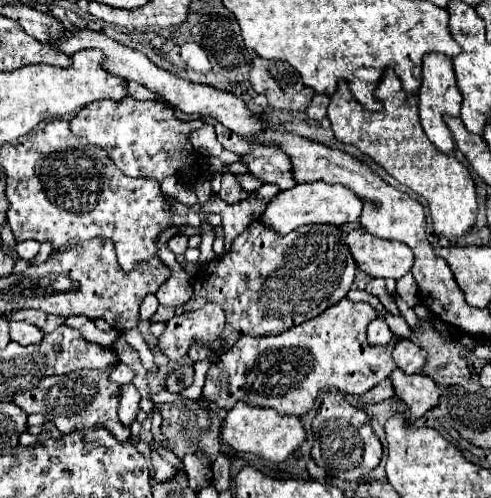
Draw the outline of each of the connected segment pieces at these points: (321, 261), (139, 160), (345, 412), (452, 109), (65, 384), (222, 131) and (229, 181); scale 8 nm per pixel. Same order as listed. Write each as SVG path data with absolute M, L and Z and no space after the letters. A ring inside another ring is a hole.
M255 220L255 222L251 222L251 225L233 241L232 248L227 254L213 258L213 260L197 274L197 278L195 278L195 292L193 292L193 298L185 304L185 310L195 310L195 308L201 308L201 306L205 306L205 304L209 304L209 302L219 304L219 306L223 308L223 312L225 312L225 340L227 340L229 344L235 344L241 336L281 334L283 330L289 330L291 326L297 326L297 324L301 324L301 322L305 322L305 320L315 318L317 314L321 314L323 310L331 308L333 304L341 302L341 300L347 296L347 292L351 290L353 278L355 278L355 260L353 260L353 256L351 256L347 244L345 244L345 234L343 234L341 228L337 228L337 226L327 226L327 224L323 224L323 226L303 226L303 228L299 228L299 230L293 230L291 234L281 236L281 234L273 232L271 228L267 228L261 220Z
M125 98L123 102L99 100L81 108L71 118L71 130L83 136L89 144L97 144L107 150L115 166L131 178L151 178L161 182L167 176L177 176L179 182L197 182L205 174L203 156L191 146L189 132L201 128L205 120L181 122L173 116L173 110L161 102L141 102ZM185 168L191 168L185 172Z
M327 392L321 396L321 408L311 420L311 442L311 458L315 464L323 468L329 478L347 482L365 478L367 472L377 468L383 456L383 446L371 428L369 416L361 408L349 404L339 392Z
M425 54L423 56L423 78L421 78L421 88L417 92L417 100L419 100L419 116L421 116L421 126L425 130L425 134L429 136L429 140L441 150L441 152L453 152L455 142L451 138L451 132L447 128L447 124L443 122L443 114L451 114L451 116L459 116L459 102L463 98L459 98L459 90L455 86L455 74L453 74L453 66L451 60L445 54Z
M81 370L77 374L69 374L67 378L45 378L39 382L37 388L17 394L13 402L25 410L27 414L43 414L47 420L51 420L59 432L71 432L77 430L79 426L95 426L103 424L115 438L125 442L129 438L129 430L123 426L123 422L117 416L117 406L119 406L119 384L109 382L111 370Z
M215 124L215 132L217 132L217 140L223 144L225 150L235 152L237 156L245 156L251 152L251 144L239 138L237 134L231 134L231 130L227 130L223 124Z
M225 174L225 176L223 176L223 182L221 182L219 196L221 196L221 200L225 200L227 204L237 204L237 202L249 198L251 192L243 190L233 174Z

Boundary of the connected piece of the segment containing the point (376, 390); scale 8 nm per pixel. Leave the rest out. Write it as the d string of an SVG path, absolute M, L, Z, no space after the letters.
M387 378L387 380L379 382L379 386L373 386L367 394L363 394L363 396L361 396L361 402L365 402L365 404L375 404L375 402L383 402L383 400L391 398L393 394L395 394L395 392L393 392L393 384L391 384L391 380Z

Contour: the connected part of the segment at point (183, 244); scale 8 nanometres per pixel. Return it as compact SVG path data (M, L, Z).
M175 234L169 238L169 248L173 254L183 254L187 250L187 236L185 234Z

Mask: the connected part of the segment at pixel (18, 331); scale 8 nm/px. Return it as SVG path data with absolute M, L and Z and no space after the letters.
M9 322L9 336L13 342L21 346L29 346L43 340L43 332L37 326L27 322Z

